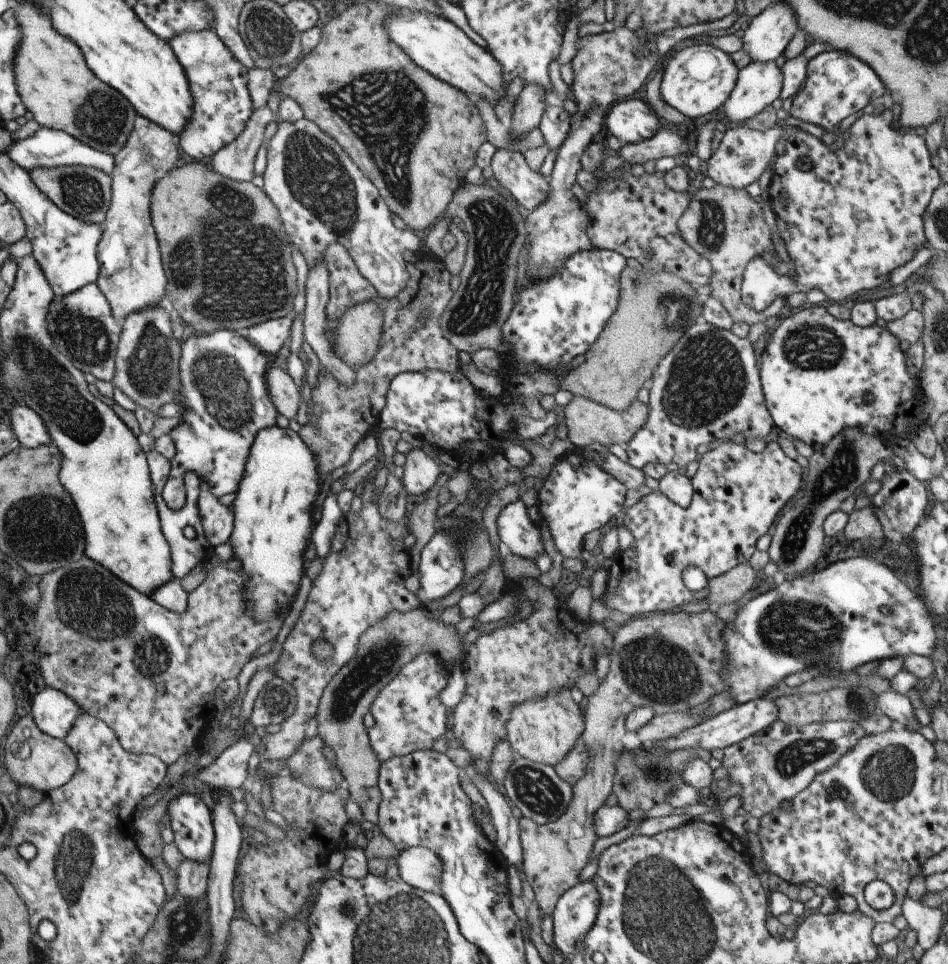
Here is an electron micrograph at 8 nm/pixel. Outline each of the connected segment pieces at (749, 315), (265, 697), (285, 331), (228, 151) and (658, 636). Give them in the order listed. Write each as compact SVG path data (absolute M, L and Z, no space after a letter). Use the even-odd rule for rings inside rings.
M716 184L714 187L694 188L693 198L678 222L680 236L700 256L711 264L712 278L708 286L712 287L710 296L721 301L728 310L734 324L750 327L760 322L772 322L774 317L786 306L786 298L774 300L761 312L748 308L740 296L740 286L746 268L754 258L762 256L773 269L780 259L771 238L771 228L766 222L759 199L750 197L744 188L736 189Z
M275 677L258 693L250 714L250 723L256 729L270 724L282 724L294 714L296 704L294 686Z
M291 316L271 319L244 330L236 330L236 334L244 336L262 354L275 355L286 344L288 338L291 338L292 324Z
M267 105L258 108L248 120L246 128L211 157L210 168L229 180L251 182L255 177L254 161L265 140L265 128L274 119Z
M714 608L699 614L688 614L688 612L676 610L634 617L615 633L614 643L609 652L610 666L606 677L604 680L599 680L596 691L588 696L586 713L583 717L583 732L579 742L588 748L590 762L584 776L572 786L571 804L558 820L543 826L539 826L534 820L524 816L519 820L523 870L543 915L553 915L560 896L579 884L578 876L582 868L589 864L590 854L598 838L594 830L595 815L598 808L605 804L610 792L613 792L616 760L625 749L622 738L627 732L625 721L628 714L638 706L648 706L654 710L655 714L687 713L699 710L712 696L724 692L726 688L722 684L722 668L724 668L722 630L724 626L726 623L716 616Z

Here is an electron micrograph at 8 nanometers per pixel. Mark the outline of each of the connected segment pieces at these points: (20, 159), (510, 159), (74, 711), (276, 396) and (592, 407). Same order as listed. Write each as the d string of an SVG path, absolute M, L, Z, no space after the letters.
M41 127L36 134L24 140L13 141L7 148L8 160L12 160L18 167L30 172L34 168L56 168L56 167L91 167L102 170L105 174L112 174L114 170L114 157L110 154L95 150L70 134L57 129Z
M498 149L492 157L491 167L500 186L528 212L546 202L550 192L548 178L534 172L522 153Z
M46 687L34 696L32 719L40 732L63 740L80 716L80 706L60 690Z
M266 366L266 386L277 412L288 420L296 418L300 406L300 390L290 374L282 368Z
M574 395L574 398L564 408L568 440L576 448L590 446L590 444L602 444L604 447L610 445L627 447L636 432L644 427L648 418L649 409L637 400L624 411L614 411L598 402Z

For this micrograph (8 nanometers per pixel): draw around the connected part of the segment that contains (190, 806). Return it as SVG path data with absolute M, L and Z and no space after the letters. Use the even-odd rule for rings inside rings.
M193 790L182 792L170 804L166 815L171 817L174 842L183 861L208 862L214 850L214 828L210 808Z

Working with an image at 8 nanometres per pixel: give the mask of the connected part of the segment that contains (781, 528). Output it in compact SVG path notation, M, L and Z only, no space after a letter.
M844 428L823 450L810 456L808 474L802 478L800 491L788 500L779 513L768 548L770 560L778 566L778 571L782 572L787 580L808 572L819 558L825 555L826 548L822 545L825 539L824 520L832 512L839 510L844 500L860 493L864 483L870 480L872 466L884 458L893 458L897 469L907 470L904 460L894 455L892 446L887 446L878 436L864 434L860 428Z

